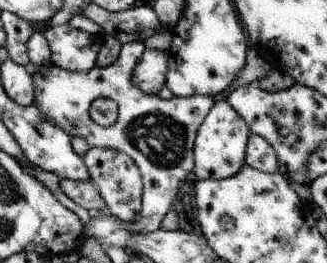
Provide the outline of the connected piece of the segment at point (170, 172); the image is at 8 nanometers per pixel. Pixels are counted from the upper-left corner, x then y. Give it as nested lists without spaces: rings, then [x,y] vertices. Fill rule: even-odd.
[[[132,41],[121,46],[117,61],[107,67],[95,66],[86,72],[70,72],[49,63],[40,70],[41,66],[29,62],[24,68],[31,74],[34,83],[34,104],[48,115],[57,126],[67,131],[73,137],[83,137],[90,148],[114,149],[125,152],[137,164],[142,175],[144,188],[142,189],[142,208],[137,221],[122,224],[134,234],[148,234],[160,229],[163,217],[167,215],[171,203],[179,193],[179,183],[193,171],[193,141],[195,133],[204,123],[208,113],[215,105],[212,97],[194,95],[186,98],[173,96],[163,99],[160,96],[146,94],[133,83],[133,71],[141,60],[145,51],[144,42]],[[96,99],[110,99],[118,103],[117,121],[110,126],[95,123],[90,116],[89,109]]]

